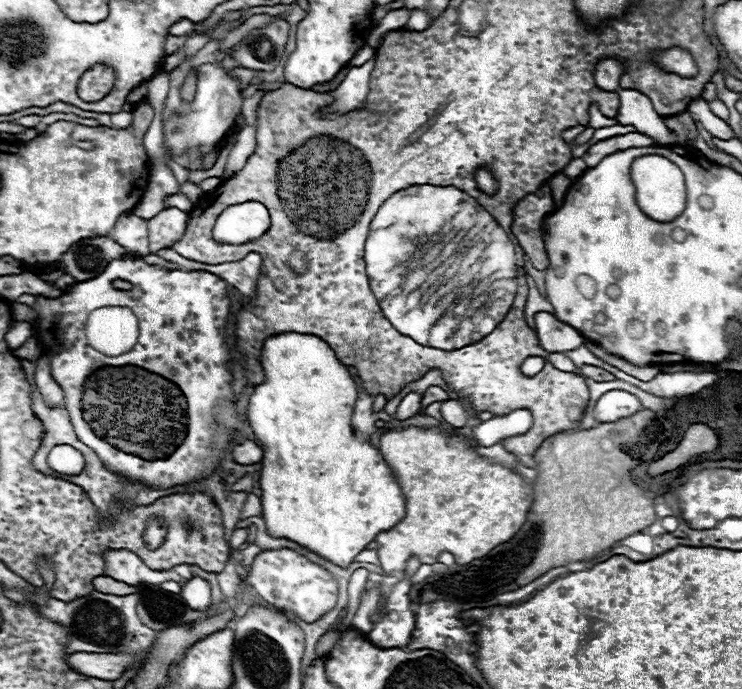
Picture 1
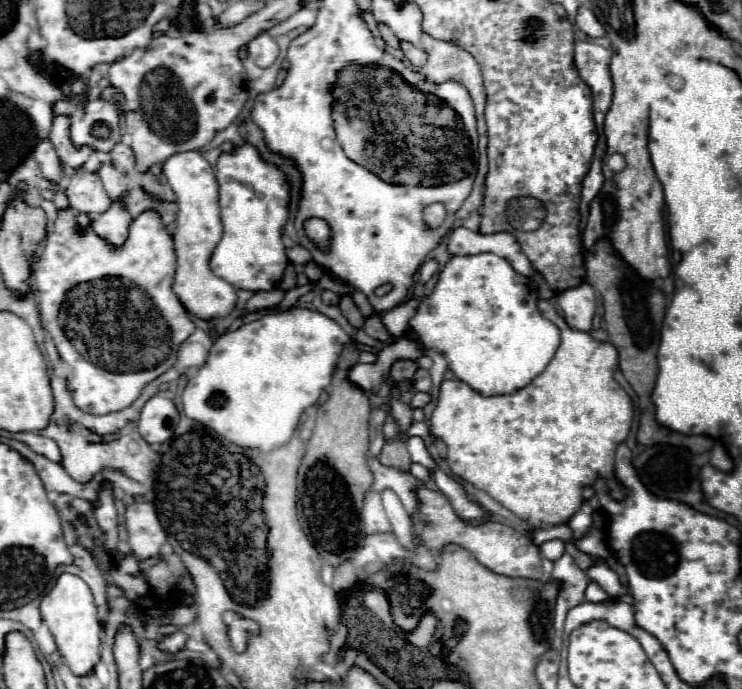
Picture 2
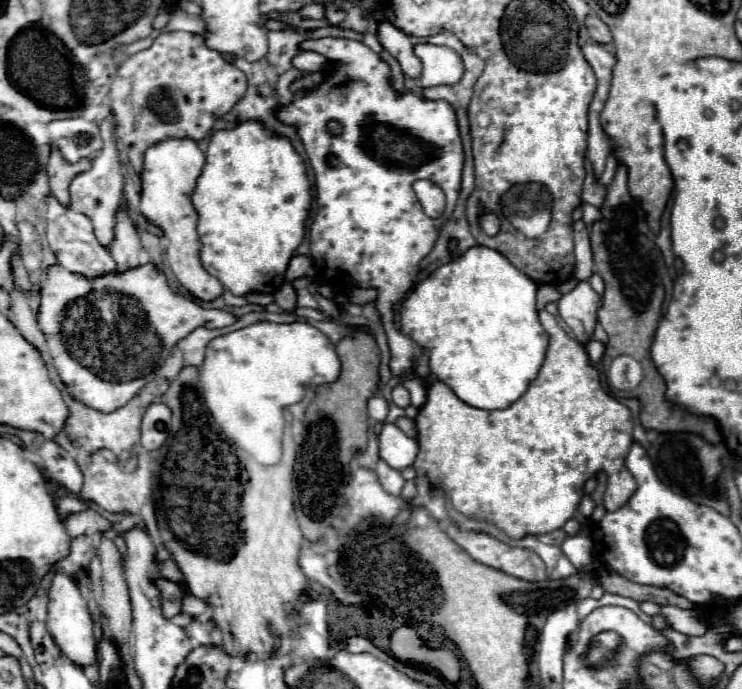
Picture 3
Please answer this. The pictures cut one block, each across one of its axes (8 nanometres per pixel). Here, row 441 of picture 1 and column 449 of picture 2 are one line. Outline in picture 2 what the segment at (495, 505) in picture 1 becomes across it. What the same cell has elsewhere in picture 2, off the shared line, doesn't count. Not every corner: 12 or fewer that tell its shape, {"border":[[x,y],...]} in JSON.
{"border":[[572,330],[528,386],[444,380],[430,432],[456,476],[566,524],[630,432],[616,348]]}

